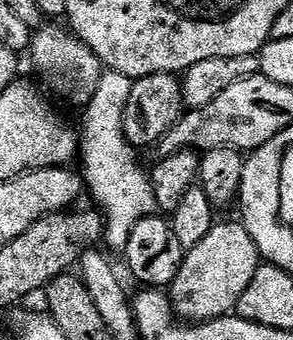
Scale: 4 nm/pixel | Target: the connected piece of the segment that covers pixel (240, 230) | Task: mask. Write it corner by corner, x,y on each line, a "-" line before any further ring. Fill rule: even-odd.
243,224
213,225
210,235
184,254
182,267
170,286
172,309
188,323
217,321
219,317
235,314
238,299
250,287
250,279
254,279
254,271
258,271
261,263
258,247

